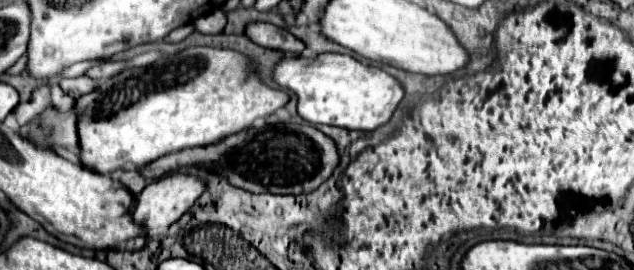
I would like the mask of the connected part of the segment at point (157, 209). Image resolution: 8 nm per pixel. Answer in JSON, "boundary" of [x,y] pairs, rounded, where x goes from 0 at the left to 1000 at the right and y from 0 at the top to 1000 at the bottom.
{"boundary":[[[265,641],[227,693],[227,707],[218,722],[218,759],[211,767],[211,819],[224,826],[233,856],[233,870],[246,856],[262,856],[271,826],[278,826],[306,752],[309,737],[325,707],[325,670],[309,648],[293,641]]]}

